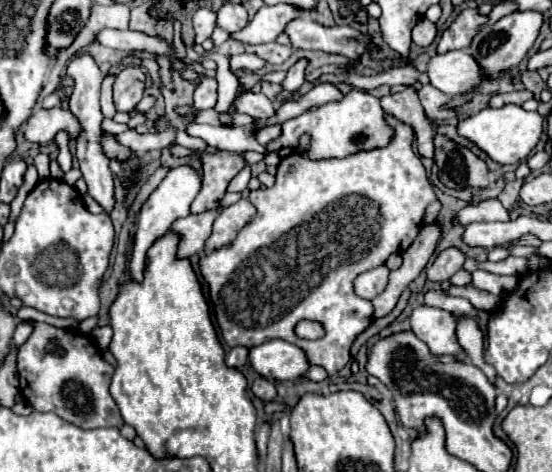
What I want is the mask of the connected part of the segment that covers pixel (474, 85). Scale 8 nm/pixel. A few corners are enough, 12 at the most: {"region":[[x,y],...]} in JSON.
{"region":[[465,50],[433,56],[427,74],[451,96],[495,94],[501,80],[513,84],[511,70],[483,78]]}

